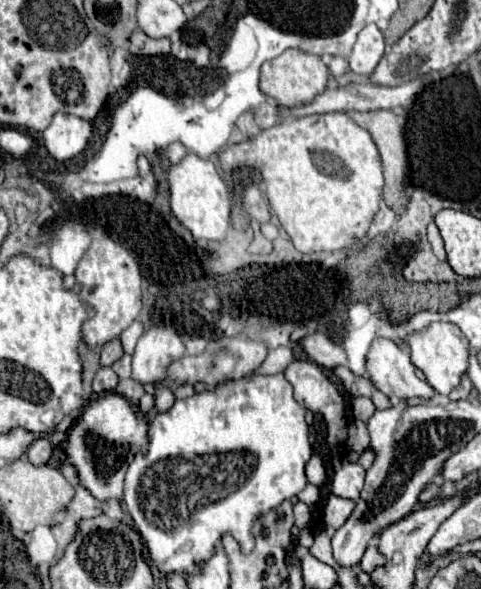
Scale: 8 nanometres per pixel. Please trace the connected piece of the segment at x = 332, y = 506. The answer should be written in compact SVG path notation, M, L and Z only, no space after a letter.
M329 496L329 502L325 506L325 524L331 530L337 530L341 524L345 524L345 520L349 518L349 512L353 512L355 502L353 500L345 500L339 496Z

